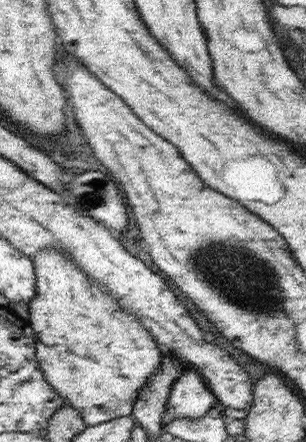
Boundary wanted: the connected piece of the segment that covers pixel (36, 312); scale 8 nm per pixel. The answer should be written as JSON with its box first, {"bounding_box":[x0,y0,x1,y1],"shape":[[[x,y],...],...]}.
{"bounding_box":[28,248,162,426],"shape":[[[46,248],[32,259],[36,295],[28,305],[28,320],[36,334],[36,357],[50,387],[81,415],[86,426],[97,426],[129,416],[141,389],[160,369],[162,352],[139,319],[127,312],[95,279],[91,279],[66,252]]]}

